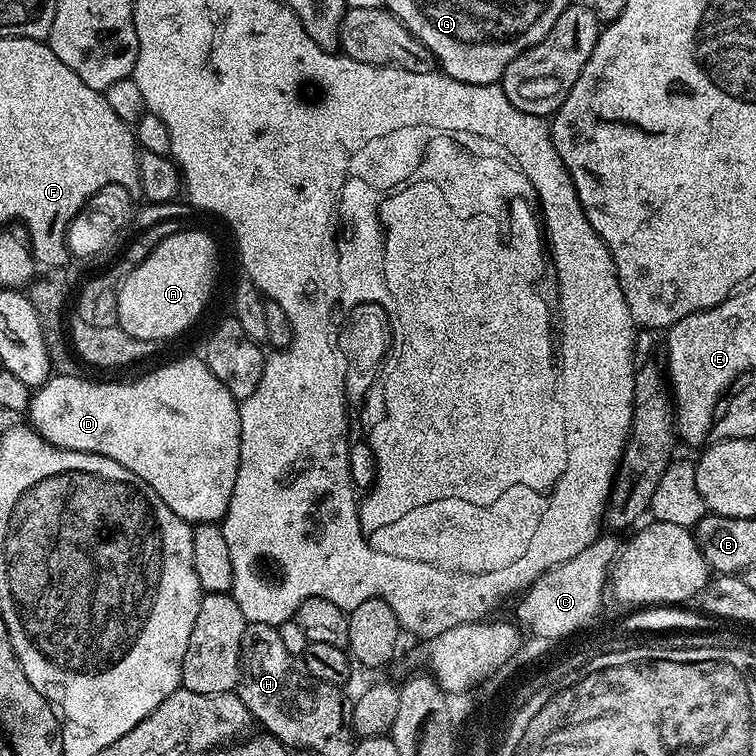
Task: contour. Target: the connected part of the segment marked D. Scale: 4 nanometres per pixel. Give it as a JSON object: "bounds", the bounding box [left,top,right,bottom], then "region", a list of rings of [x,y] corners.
{"bounds":[26,359,240,524],"region":[[[203,359],[196,360],[172,360],[169,364],[164,364],[161,368],[156,368],[153,372],[148,372],[145,376],[140,376],[137,380],[132,380],[129,384],[95,384],[92,380],[83,380],[83,375],[61,376],[59,374],[49,375],[48,381],[41,384],[39,388],[32,393],[32,401],[28,404],[26,413],[27,423],[42,437],[46,442],[50,442],[55,448],[65,448],[66,450],[78,450],[79,452],[97,452],[99,456],[110,458],[118,462],[118,466],[126,466],[142,482],[146,482],[178,514],[178,518],[187,520],[189,524],[215,524],[223,521],[224,515],[228,512],[230,506],[230,494],[234,494],[234,478],[238,478],[238,462],[240,461],[240,405],[232,397],[230,390],[204,363]]]}

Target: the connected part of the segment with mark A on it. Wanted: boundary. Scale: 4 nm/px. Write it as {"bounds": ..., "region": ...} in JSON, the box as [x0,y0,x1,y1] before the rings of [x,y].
{"bounds":[116,230,216,342],"region":[[[183,230],[158,243],[154,251],[138,266],[131,269],[125,280],[119,281],[118,318],[116,324],[126,334],[159,342],[171,336],[180,336],[200,315],[212,296],[212,283],[216,280],[216,244],[204,232]]]}

